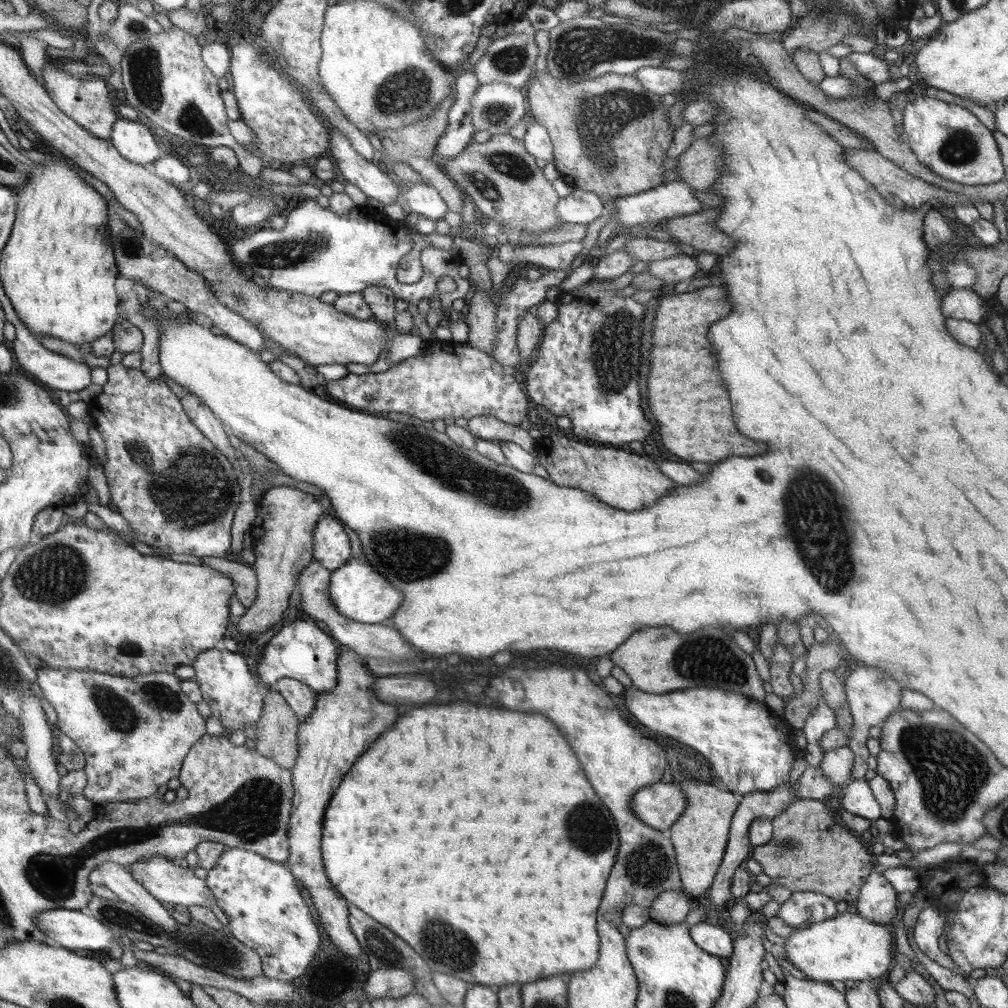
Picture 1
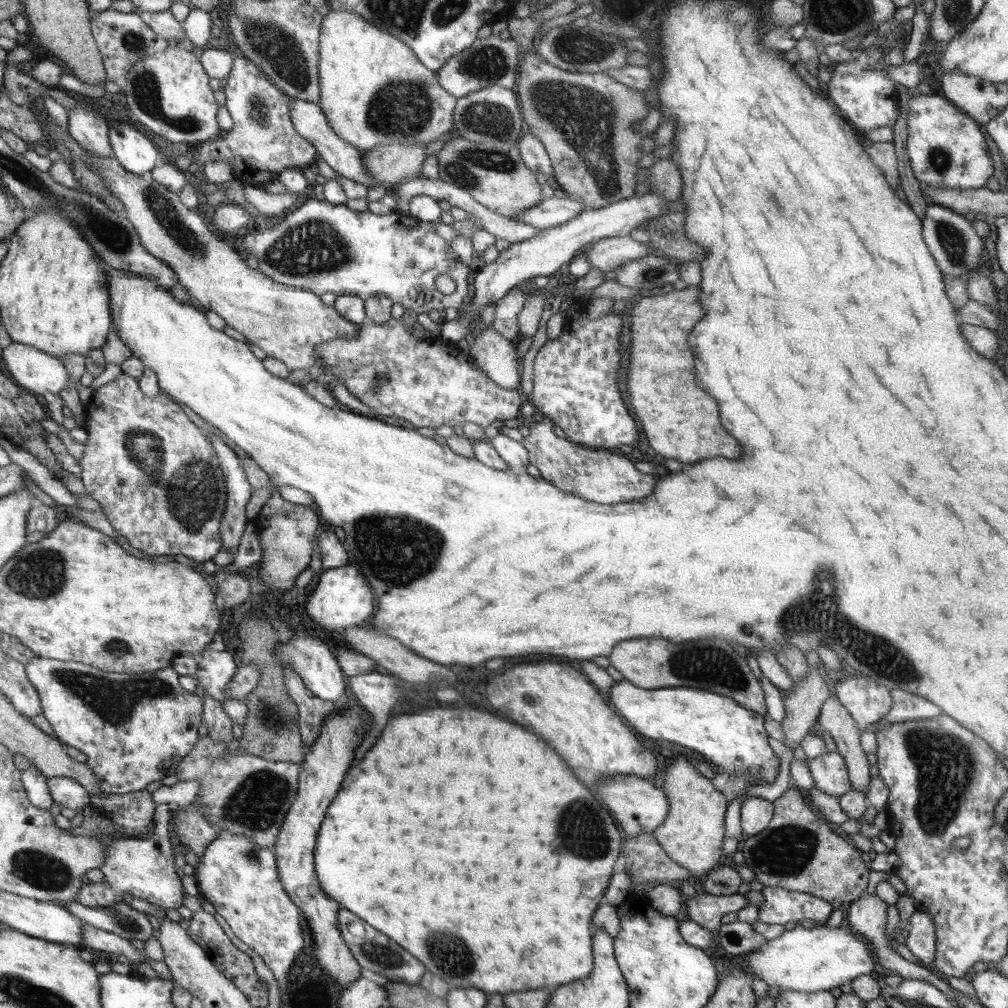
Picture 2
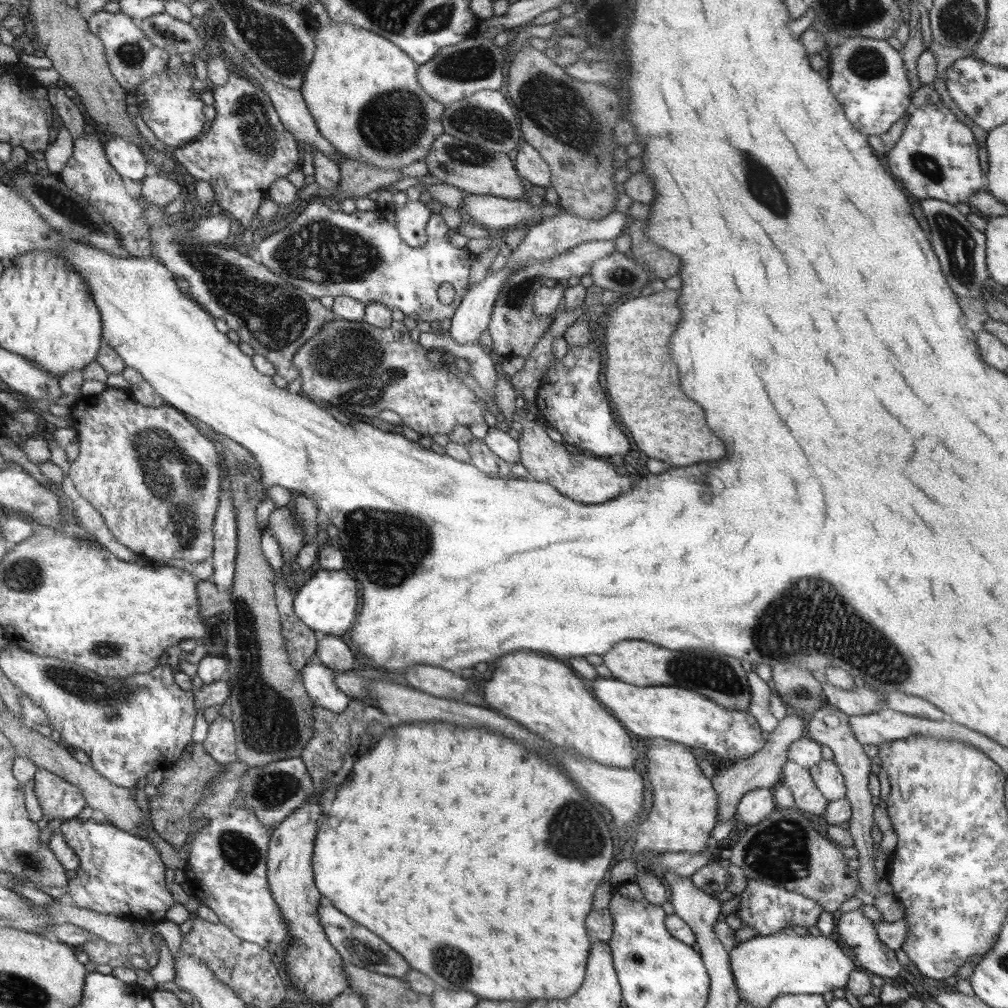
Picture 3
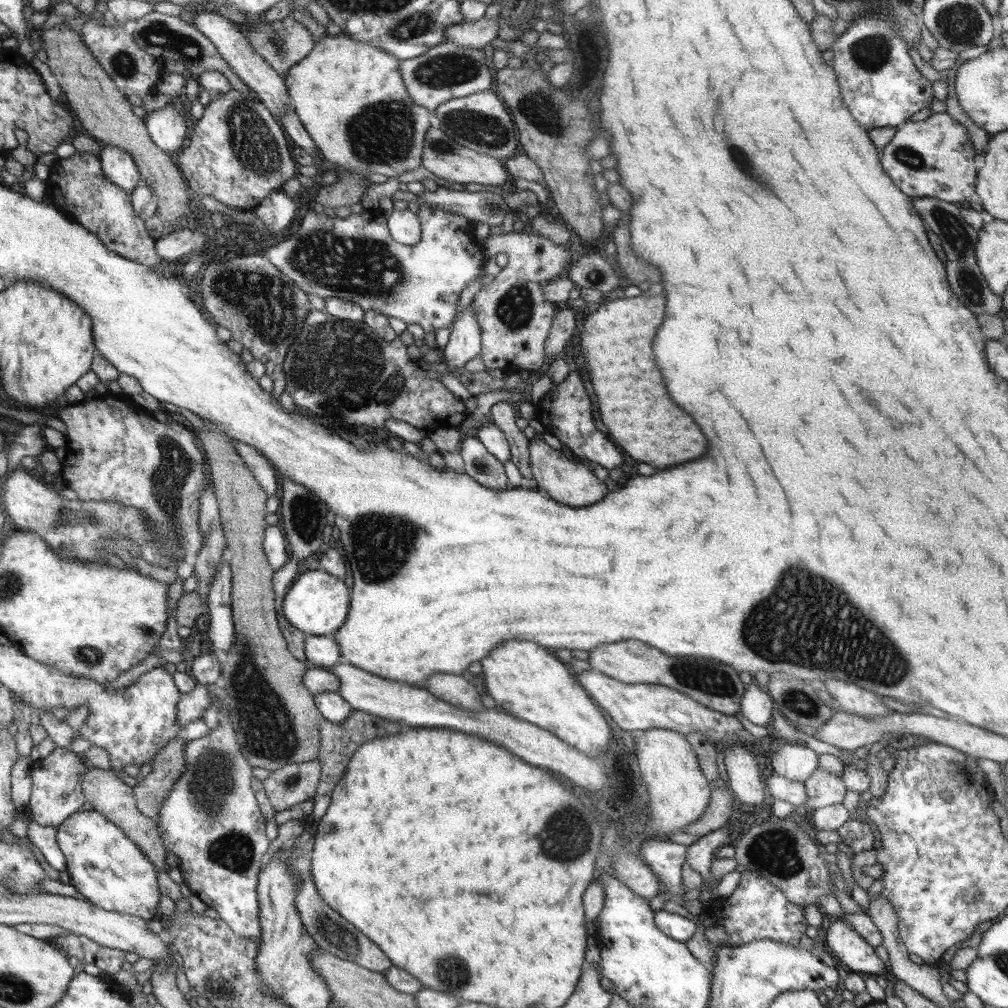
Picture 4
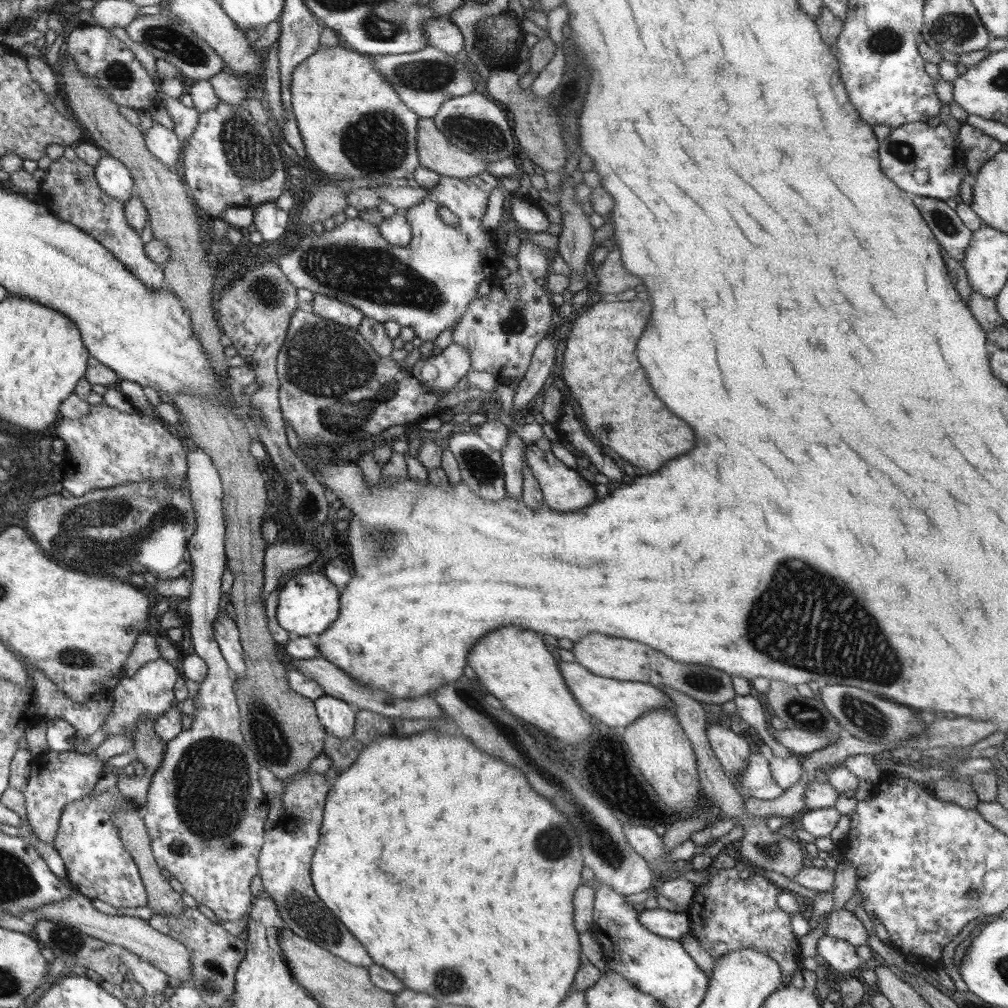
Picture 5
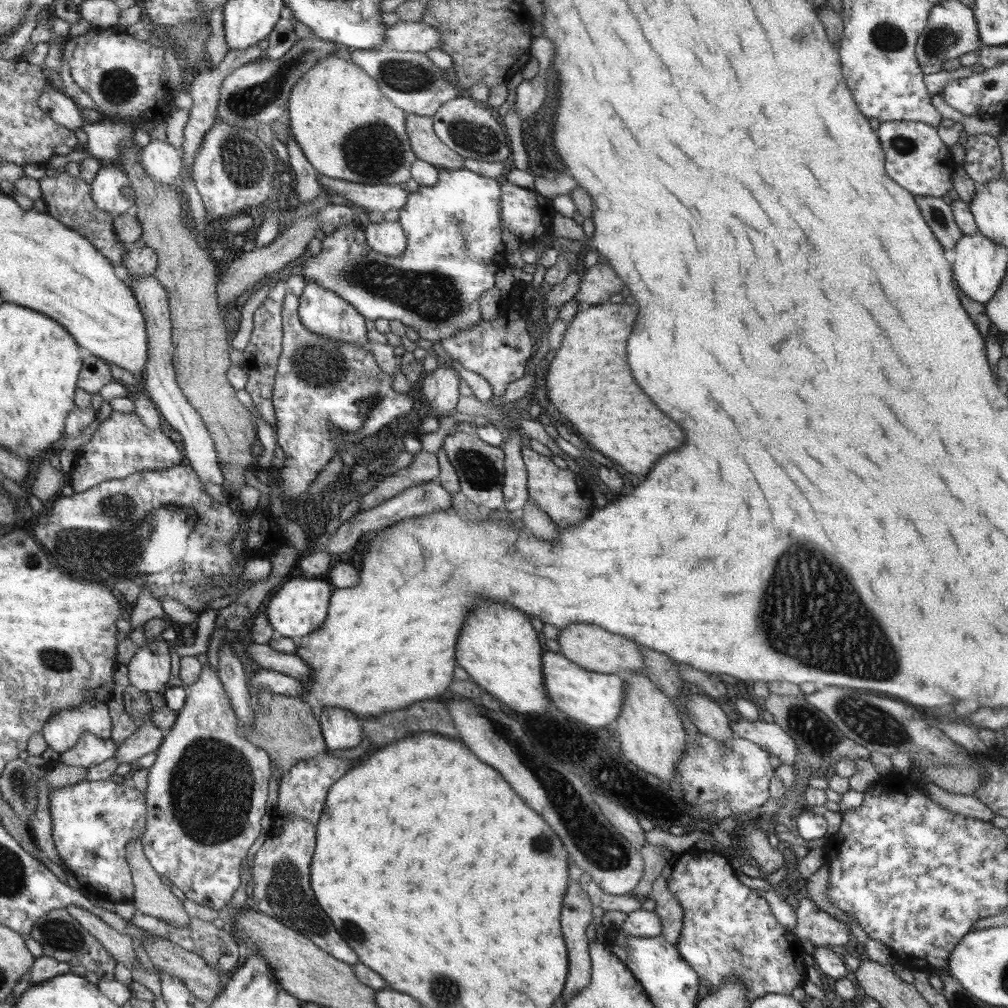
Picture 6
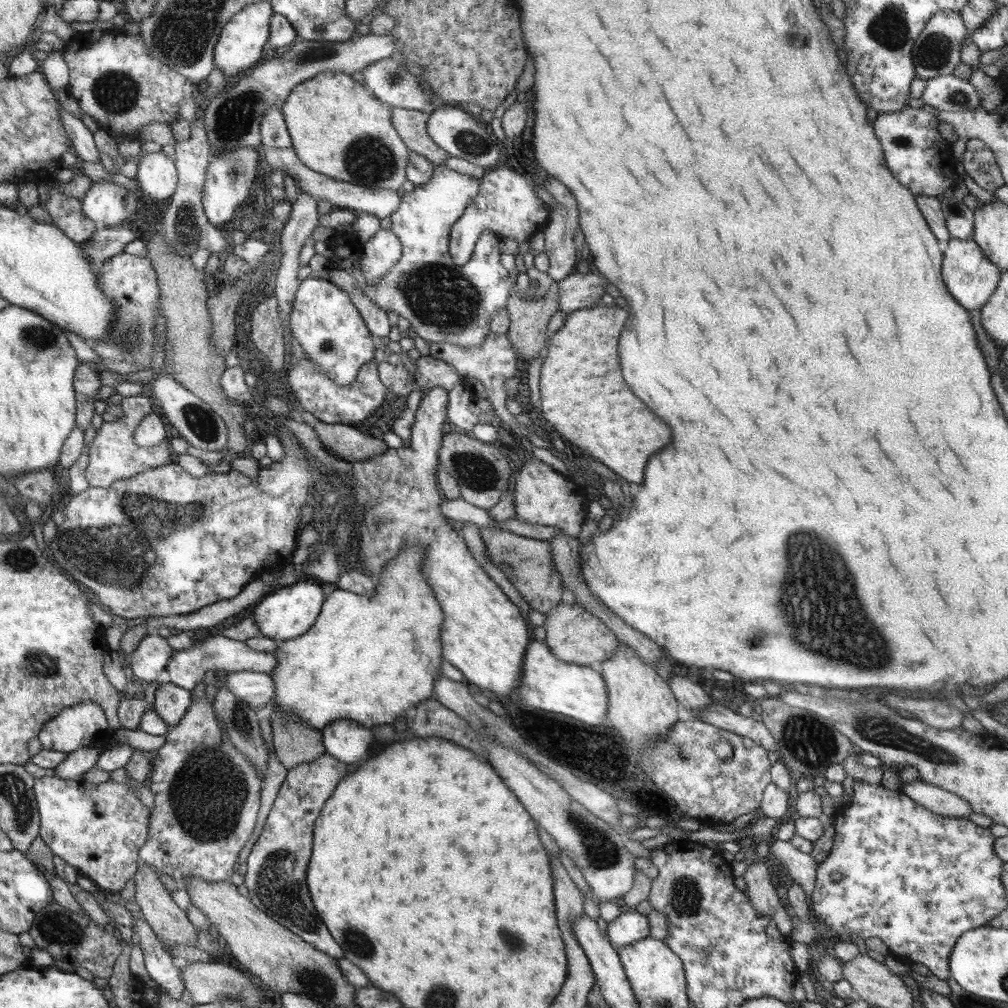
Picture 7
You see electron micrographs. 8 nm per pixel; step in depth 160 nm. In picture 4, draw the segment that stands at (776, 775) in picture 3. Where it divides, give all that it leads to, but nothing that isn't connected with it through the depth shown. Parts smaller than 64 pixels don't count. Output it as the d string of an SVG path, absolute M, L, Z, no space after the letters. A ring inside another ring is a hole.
M722 783L717 784L706 812L697 822L685 828L686 834L704 836L713 830L722 828L726 823L730 822L730 817L736 811L732 805L733 802L732 792Z

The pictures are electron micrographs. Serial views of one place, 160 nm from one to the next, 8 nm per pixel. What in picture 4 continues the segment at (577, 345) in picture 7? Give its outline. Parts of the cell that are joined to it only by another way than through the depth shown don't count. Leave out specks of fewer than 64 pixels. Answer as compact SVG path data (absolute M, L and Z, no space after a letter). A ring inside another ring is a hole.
M657 289L637 297L606 301L587 316L580 334L582 356L586 360L594 396L598 396L598 412L602 424L608 426L610 436L614 436L614 444L622 444L622 450L628 456L654 468L670 468L686 460L696 460L708 450L708 442L696 422L668 396L660 368L654 362L654 338L666 316L666 304L667 296Z

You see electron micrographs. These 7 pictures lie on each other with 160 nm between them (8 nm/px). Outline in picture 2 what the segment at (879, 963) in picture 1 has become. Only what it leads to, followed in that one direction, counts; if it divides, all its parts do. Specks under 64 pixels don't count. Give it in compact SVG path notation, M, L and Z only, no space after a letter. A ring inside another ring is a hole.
M800 924L792 925L787 927L781 936L766 941L755 951L750 951L739 958L740 961L744 961L744 967L750 976L762 978L769 988L806 993L830 991L842 984L848 984L857 976L870 975L876 963L870 945L859 934L842 927L833 929L826 924L816 924L812 929L802 927Z

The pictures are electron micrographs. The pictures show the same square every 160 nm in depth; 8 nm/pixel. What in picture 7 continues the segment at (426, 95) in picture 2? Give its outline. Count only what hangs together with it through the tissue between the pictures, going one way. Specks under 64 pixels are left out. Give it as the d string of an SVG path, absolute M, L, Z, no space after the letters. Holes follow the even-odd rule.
M329 70L298 83L290 92L290 96L286 97L281 112L294 152L302 164L308 166L310 170L334 180L359 184L372 190L379 188L398 190L406 182L406 169L413 151L402 140L393 124L393 110L384 107L369 89L352 79L350 74Z

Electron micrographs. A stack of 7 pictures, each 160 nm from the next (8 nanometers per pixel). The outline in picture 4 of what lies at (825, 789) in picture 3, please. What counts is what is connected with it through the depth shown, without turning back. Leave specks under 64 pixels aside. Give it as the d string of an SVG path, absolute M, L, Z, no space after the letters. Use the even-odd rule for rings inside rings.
M820 767L804 782L807 799L804 806L796 806L797 816L842 803L847 788L842 777Z

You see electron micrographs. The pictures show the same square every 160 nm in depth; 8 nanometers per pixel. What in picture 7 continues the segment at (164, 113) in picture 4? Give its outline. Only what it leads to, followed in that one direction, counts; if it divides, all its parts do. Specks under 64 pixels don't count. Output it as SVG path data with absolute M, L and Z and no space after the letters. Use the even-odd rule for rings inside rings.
M162 150L142 156L136 178L142 199L156 203L173 196L178 182L176 166L176 161Z

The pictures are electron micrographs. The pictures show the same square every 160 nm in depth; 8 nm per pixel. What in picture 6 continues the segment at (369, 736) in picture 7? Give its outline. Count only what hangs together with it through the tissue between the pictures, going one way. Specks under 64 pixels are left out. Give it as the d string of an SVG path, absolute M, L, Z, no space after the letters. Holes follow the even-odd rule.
M326 708L318 718L328 750L344 750L362 742L362 724L352 712L344 708Z

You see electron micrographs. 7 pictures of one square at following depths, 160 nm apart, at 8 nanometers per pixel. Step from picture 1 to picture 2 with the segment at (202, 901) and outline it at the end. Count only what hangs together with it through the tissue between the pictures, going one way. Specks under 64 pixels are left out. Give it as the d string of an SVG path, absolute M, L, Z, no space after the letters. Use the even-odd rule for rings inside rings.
M164 803L156 806L156 829L146 838L106 839L103 842L106 849L106 861L104 866L99 868L104 874L104 882L90 881L89 884L85 884L75 901L90 908L112 906L123 902L123 894L132 894L160 908L180 908L185 894L182 882L176 874L174 853L168 836L172 807L173 805Z

